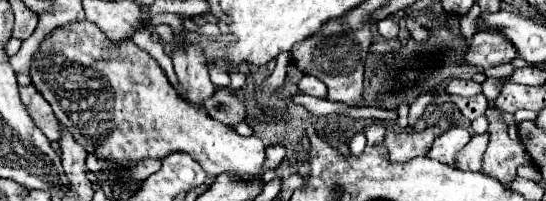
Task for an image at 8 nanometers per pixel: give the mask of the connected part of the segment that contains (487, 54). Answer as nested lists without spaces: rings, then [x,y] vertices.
[[[478,31],[464,55],[468,65],[476,65],[480,69],[504,65],[516,57],[518,57],[518,51],[514,43],[508,37],[492,31]]]

